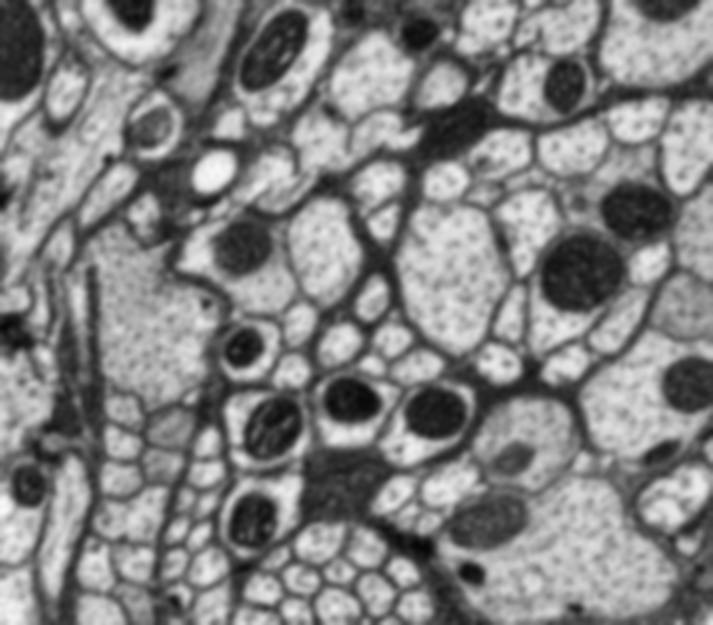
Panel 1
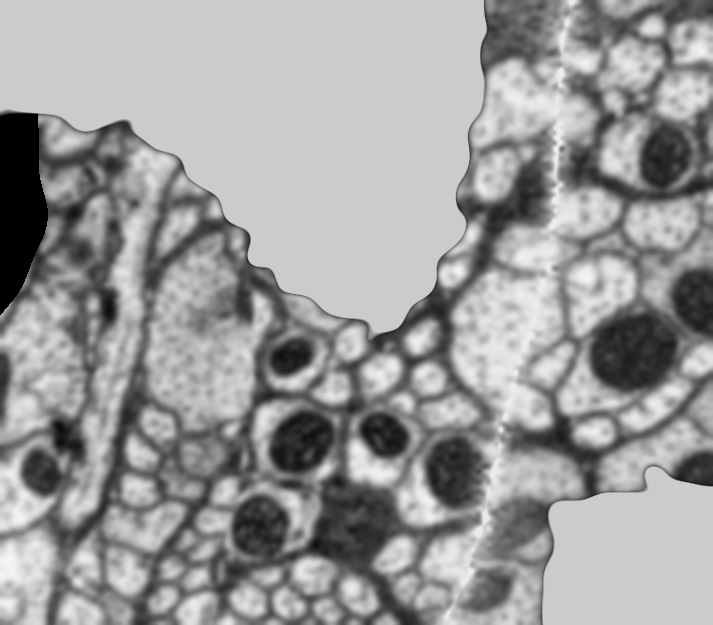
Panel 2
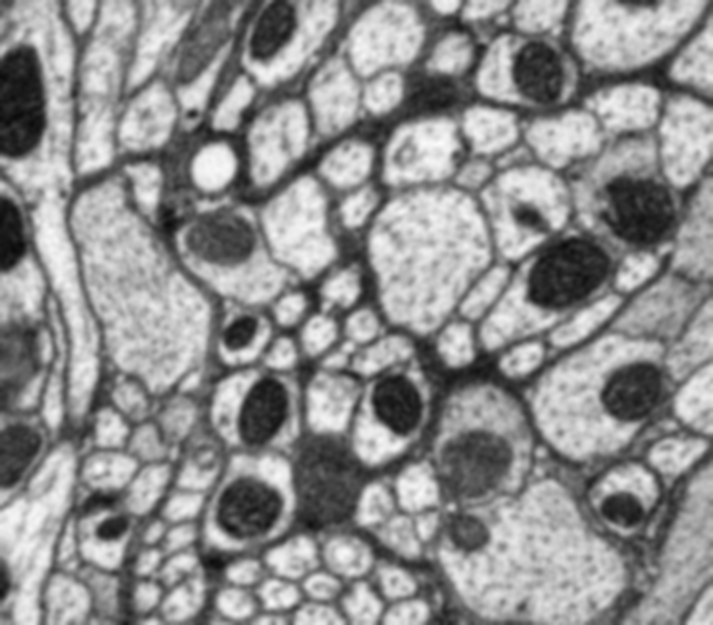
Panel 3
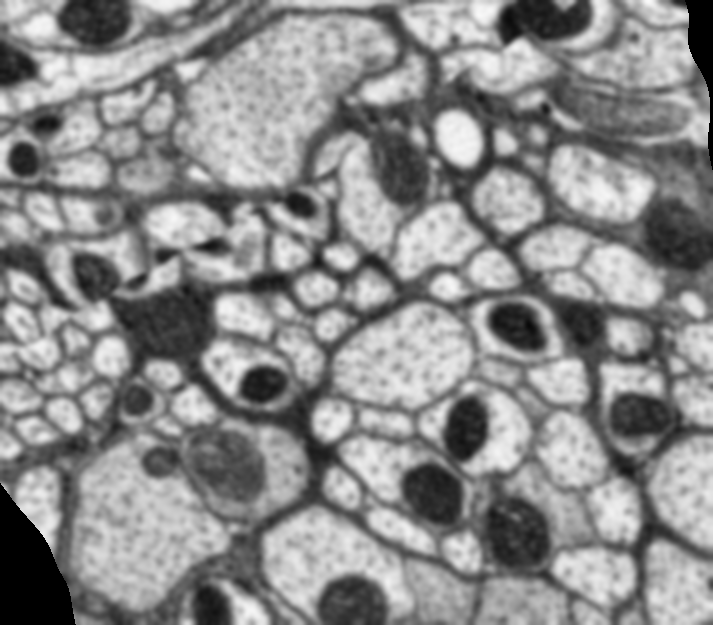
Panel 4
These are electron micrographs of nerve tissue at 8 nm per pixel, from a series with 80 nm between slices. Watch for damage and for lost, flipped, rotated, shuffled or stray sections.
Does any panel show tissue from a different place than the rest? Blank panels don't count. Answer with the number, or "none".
none

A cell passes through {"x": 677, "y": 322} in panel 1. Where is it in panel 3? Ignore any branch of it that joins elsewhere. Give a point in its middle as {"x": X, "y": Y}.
{"x": 663, "y": 307}

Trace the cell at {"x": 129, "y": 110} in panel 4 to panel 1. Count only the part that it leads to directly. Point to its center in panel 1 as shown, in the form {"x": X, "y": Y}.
{"x": 120, "y": 445}

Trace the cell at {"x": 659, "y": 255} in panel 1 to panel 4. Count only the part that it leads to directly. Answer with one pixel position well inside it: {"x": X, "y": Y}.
{"x": 462, "y": 549}

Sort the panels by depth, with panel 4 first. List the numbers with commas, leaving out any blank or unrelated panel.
4, 3, 2, 1

